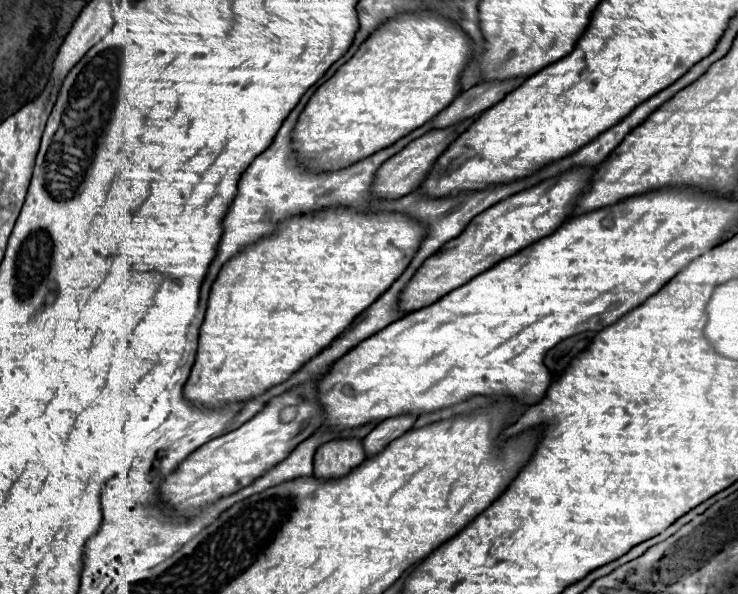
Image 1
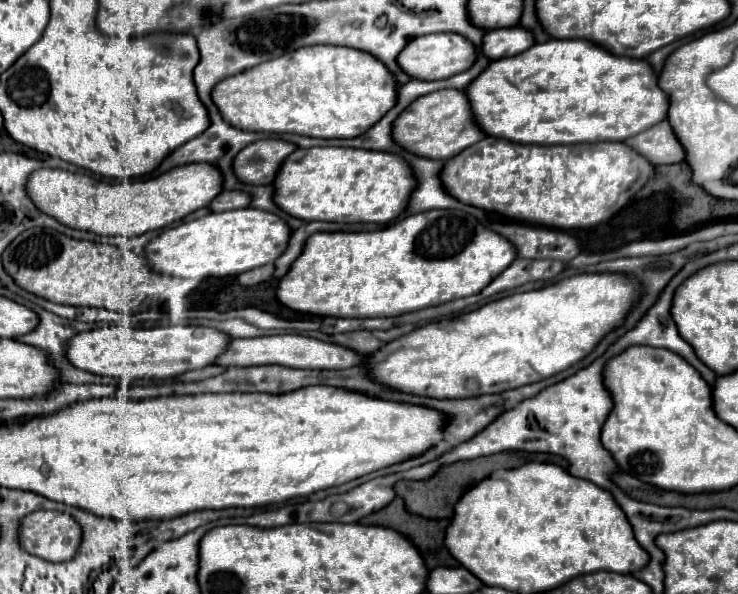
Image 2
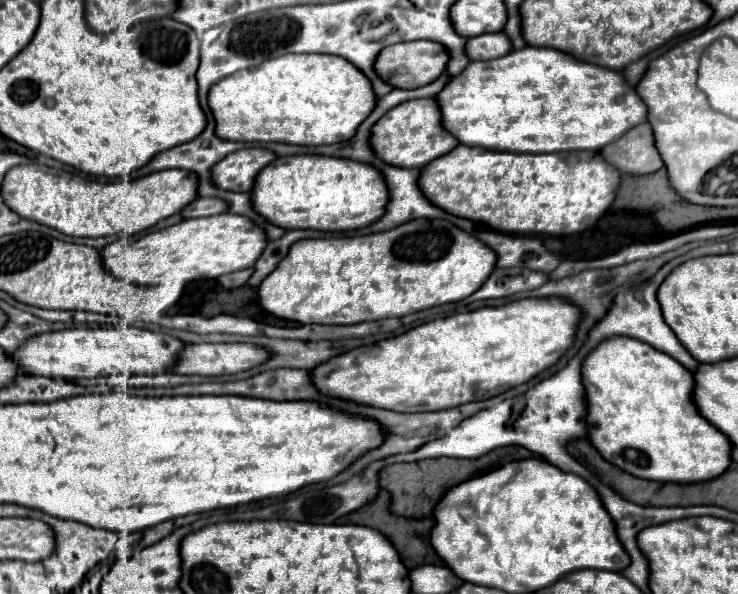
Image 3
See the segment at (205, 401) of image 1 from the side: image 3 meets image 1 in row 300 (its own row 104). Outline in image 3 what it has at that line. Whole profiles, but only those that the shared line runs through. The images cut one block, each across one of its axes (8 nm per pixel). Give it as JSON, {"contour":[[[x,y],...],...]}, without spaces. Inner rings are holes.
{"contour":[[[290,54],[266,60],[262,66],[220,80],[208,94],[218,138],[298,146],[350,140],[358,124],[372,112],[374,100],[368,78],[354,64],[326,54]]]}

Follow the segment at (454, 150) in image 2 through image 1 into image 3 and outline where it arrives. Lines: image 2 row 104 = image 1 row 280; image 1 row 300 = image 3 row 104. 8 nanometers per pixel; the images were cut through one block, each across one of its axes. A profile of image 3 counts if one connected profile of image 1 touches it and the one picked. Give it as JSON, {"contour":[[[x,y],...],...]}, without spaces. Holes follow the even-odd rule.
{"contour":[[[434,98],[422,100],[408,100],[386,112],[370,130],[370,148],[372,152],[384,160],[386,164],[400,166],[400,168],[422,168],[434,158],[450,152],[458,146],[458,140],[452,138],[442,128],[440,110]]]}

